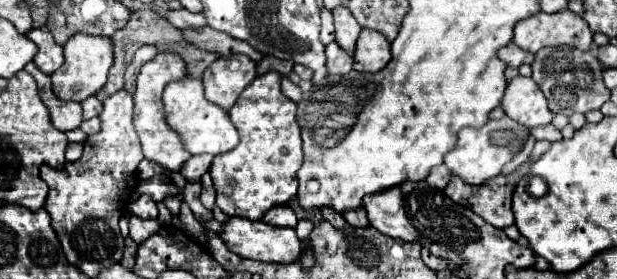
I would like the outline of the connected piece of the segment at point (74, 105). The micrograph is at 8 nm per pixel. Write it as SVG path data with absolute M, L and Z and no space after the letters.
M29 62L25 66L25 70L35 78L37 86L39 86L39 94L43 104L49 108L53 126L61 132L69 132L79 128L79 124L83 122L83 112L81 112L81 104L79 102L63 102L57 100L53 90L51 90L51 78L47 74L43 74L33 62Z

